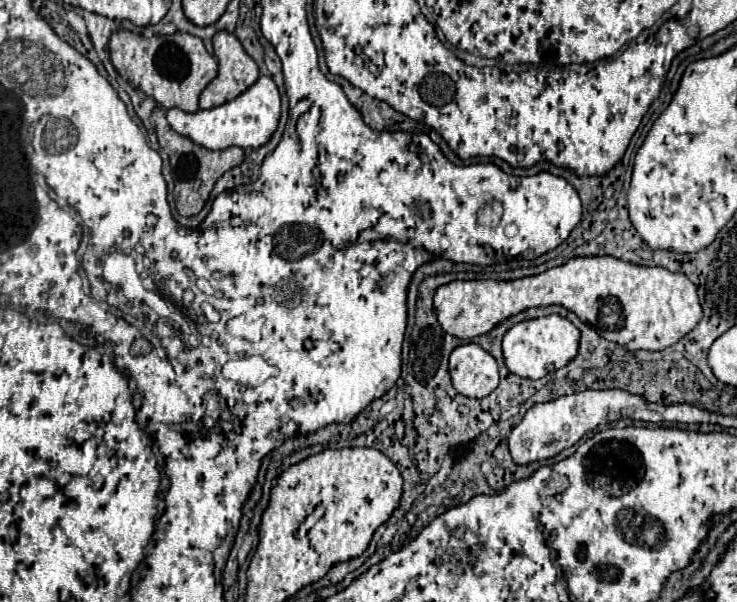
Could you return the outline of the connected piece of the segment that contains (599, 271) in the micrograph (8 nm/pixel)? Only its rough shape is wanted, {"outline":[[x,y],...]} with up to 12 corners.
{"outline":[[580,256],[516,280],[436,288],[444,332],[562,304],[628,350],[702,318],[682,272]]}

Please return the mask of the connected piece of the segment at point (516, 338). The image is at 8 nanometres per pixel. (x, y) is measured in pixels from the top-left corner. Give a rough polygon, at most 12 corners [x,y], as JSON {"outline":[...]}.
{"outline":[[552,314],[502,338],[510,372],[538,380],[578,354],[578,328]]}

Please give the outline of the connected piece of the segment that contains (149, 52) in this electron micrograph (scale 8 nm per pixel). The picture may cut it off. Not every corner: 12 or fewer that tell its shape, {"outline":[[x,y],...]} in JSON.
{"outline":[[116,30],[114,68],[164,106],[196,112],[218,64],[198,36]]}

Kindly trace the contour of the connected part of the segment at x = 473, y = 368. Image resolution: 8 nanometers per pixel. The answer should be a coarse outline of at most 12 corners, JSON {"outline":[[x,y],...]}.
{"outline":[[478,344],[450,354],[452,386],[484,398],[498,386],[498,364]]}

